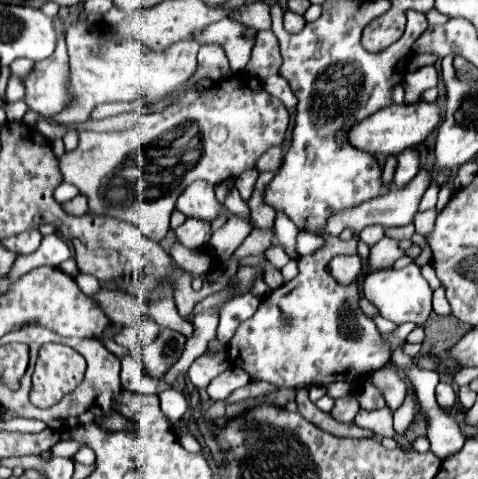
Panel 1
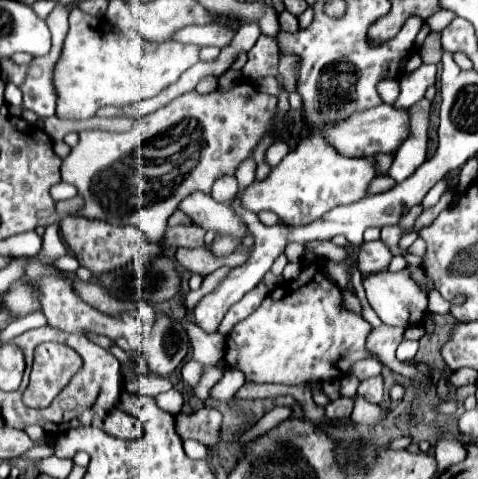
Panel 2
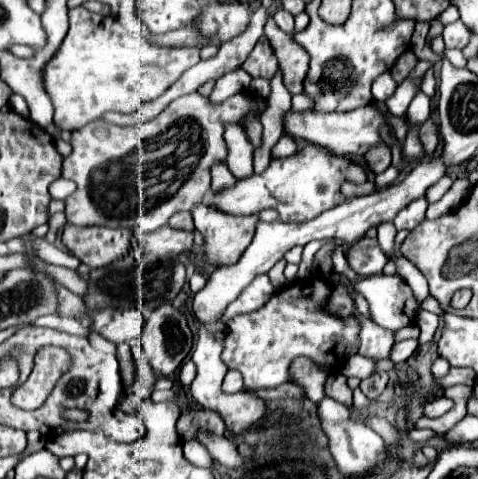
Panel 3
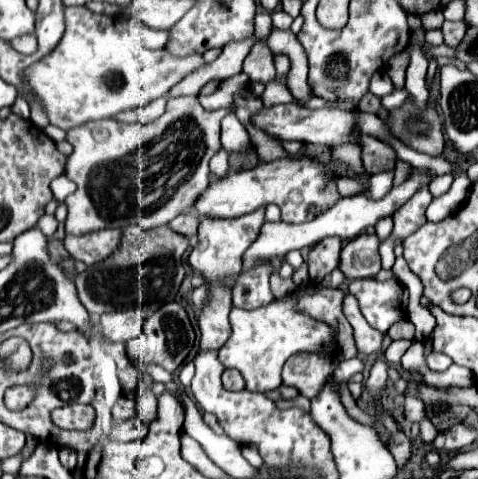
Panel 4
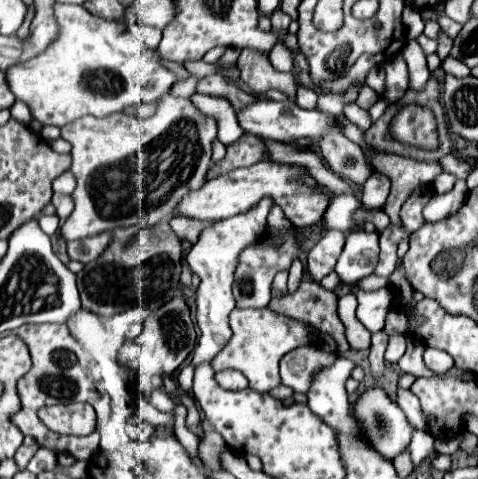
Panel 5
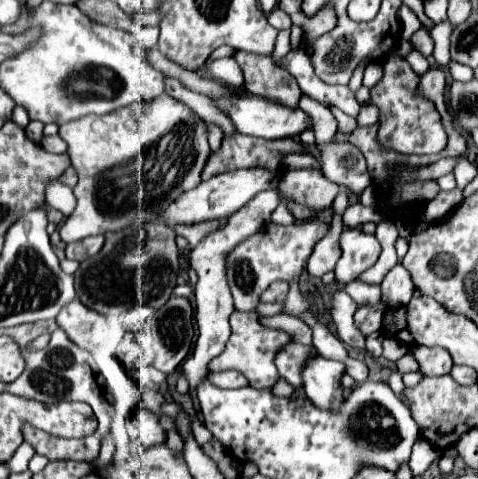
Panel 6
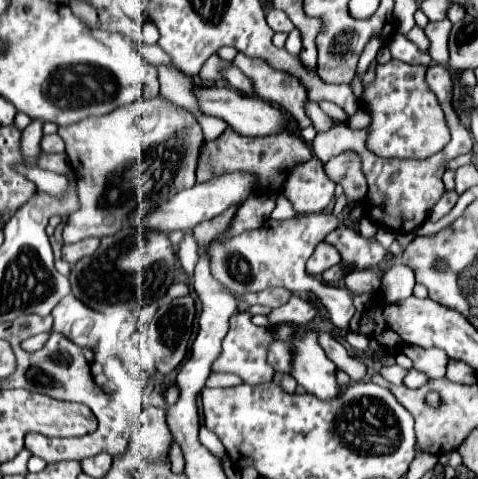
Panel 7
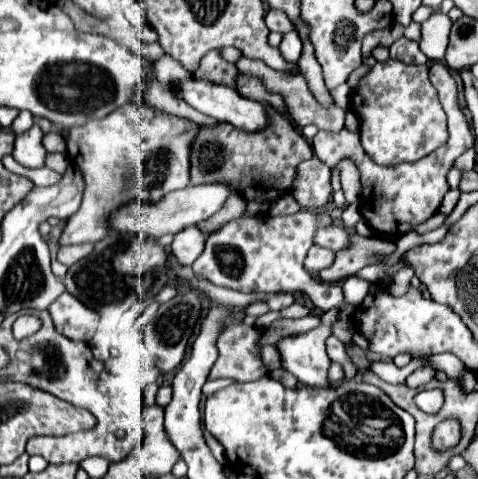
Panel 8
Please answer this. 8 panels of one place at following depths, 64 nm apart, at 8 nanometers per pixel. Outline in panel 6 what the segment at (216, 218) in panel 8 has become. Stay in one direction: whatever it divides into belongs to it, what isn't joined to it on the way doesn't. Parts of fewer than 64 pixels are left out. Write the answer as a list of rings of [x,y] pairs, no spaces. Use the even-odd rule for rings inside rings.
[[[212,220],[212,222],[192,224],[192,226],[176,226],[174,230],[176,230],[176,234],[184,236],[184,238],[190,242],[190,246],[194,248],[196,244],[200,244],[200,242],[202,242],[202,240],[208,236],[208,232],[214,232],[214,230],[216,230],[220,224],[222,224],[222,222]]]

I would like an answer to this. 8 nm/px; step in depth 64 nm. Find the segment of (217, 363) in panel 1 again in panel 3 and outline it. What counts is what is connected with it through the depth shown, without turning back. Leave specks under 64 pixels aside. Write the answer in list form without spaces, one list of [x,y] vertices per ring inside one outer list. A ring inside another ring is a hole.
[[[192,360],[184,362],[184,366],[180,368],[180,382],[182,382],[184,386],[190,386],[190,382],[194,380],[194,376],[196,376],[196,366],[192,364]]]

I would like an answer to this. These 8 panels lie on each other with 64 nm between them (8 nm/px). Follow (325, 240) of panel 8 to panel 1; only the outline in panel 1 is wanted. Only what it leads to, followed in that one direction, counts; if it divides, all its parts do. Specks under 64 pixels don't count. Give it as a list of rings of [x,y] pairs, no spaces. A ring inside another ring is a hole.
[[[382,238],[370,248],[368,256],[368,266],[370,270],[380,270],[380,268],[390,268],[400,256],[404,256],[404,250],[398,248],[398,242],[392,238]]]

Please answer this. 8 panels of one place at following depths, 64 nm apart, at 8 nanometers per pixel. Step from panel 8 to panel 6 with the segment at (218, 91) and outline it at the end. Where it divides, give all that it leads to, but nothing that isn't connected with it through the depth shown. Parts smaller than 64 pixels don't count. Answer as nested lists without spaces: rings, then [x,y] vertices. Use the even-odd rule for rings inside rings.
[[[222,96],[212,98],[212,102],[232,120],[236,132],[256,138],[294,138],[302,134],[306,128],[312,128],[312,120],[306,112],[284,108],[284,104],[276,104],[274,100],[260,100],[260,96]]]

